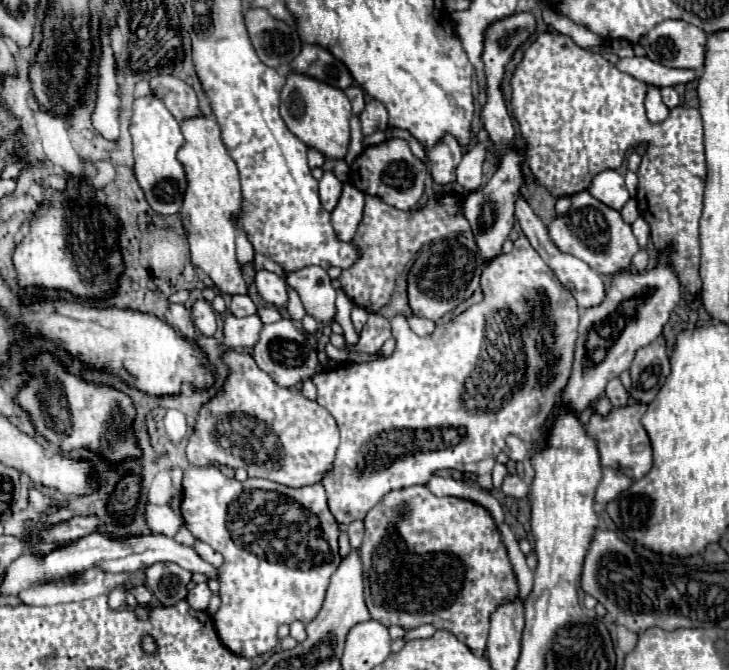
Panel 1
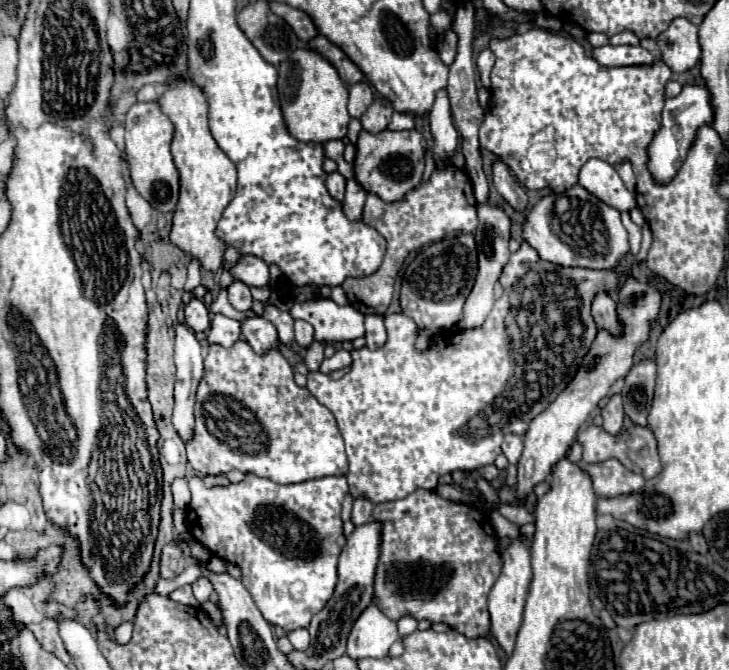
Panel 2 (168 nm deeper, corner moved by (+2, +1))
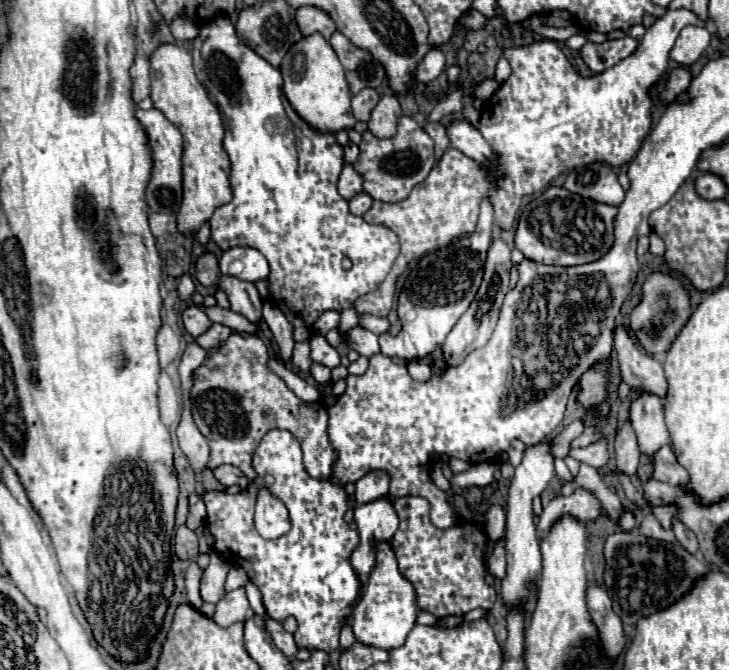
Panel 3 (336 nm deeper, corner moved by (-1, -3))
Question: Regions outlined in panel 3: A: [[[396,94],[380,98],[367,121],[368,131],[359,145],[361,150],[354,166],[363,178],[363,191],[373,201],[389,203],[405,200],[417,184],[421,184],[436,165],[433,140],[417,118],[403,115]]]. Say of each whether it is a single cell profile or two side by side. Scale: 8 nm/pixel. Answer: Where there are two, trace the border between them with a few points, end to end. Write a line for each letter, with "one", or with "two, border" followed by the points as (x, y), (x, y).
A: two, border (403, 115), (397, 121), (395, 134), (390, 137), (381, 138), (368, 131)

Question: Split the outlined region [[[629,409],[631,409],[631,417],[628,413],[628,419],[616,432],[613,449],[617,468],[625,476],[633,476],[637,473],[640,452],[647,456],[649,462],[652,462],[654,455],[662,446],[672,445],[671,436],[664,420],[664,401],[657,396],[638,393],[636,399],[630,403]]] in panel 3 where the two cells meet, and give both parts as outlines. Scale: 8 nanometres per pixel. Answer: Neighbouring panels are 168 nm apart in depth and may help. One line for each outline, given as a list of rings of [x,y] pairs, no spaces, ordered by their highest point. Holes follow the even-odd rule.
[[[638,393],[629,409],[631,417],[628,413],[628,419],[635,431],[640,452],[652,462],[662,446],[672,445],[664,420],[664,401],[657,396]]]
[[[629,419],[625,420],[621,428],[616,432],[613,451],[617,468],[625,476],[633,476],[633,474],[637,473],[641,454],[639,454],[637,437]]]

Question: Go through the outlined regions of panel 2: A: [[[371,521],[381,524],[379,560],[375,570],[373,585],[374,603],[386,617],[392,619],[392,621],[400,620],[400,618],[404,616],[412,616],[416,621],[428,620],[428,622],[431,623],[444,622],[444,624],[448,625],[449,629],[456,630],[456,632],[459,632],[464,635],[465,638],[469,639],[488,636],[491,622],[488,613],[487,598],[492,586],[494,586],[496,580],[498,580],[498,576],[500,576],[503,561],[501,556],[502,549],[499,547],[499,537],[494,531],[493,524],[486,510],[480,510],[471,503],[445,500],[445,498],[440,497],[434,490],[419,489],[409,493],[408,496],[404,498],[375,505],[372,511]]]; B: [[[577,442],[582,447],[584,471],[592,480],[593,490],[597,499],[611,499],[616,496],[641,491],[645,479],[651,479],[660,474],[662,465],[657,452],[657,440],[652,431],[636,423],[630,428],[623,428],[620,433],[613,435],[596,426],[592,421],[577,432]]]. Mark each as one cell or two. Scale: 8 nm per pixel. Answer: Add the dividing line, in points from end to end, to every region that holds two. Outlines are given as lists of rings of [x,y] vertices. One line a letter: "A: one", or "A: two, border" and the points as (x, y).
A: one
B: two, border (583, 465), (614, 457), (644, 479)

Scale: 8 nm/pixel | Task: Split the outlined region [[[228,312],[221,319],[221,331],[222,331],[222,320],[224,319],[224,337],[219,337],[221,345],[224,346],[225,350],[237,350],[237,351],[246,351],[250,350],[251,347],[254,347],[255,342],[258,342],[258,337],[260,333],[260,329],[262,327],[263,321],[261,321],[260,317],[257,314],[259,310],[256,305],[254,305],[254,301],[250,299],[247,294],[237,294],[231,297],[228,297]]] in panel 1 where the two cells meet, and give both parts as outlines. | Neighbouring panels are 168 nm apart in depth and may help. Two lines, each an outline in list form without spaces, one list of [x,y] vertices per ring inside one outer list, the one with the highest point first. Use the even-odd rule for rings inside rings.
[[[237,294],[228,297],[227,302],[228,311],[236,317],[254,315],[257,314],[257,311],[259,310],[256,305],[254,305],[254,301],[252,301],[247,294]]]
[[[228,311],[221,319],[221,331],[223,319],[224,337],[220,336],[219,339],[225,350],[246,351],[258,342],[263,324],[258,314],[236,317]]]

